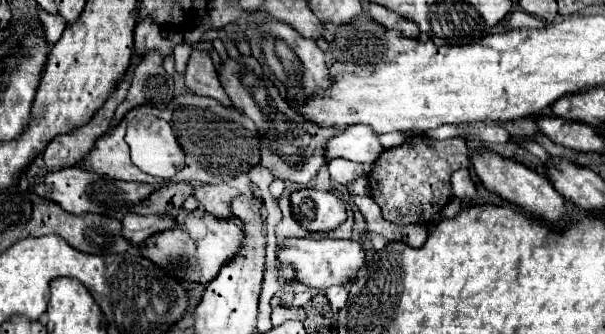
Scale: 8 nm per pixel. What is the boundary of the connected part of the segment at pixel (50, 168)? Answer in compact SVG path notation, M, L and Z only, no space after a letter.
M133 66L125 74L125 78L119 82L119 86L111 94L111 98L99 108L99 112L85 126L69 132L69 134L63 134L59 138L53 138L49 142L49 146L43 152L43 160L45 160L47 172L57 172L57 170L63 170L63 168L79 166L83 162L83 158L95 146L97 138L107 134L109 122L111 122L117 106L123 102L123 98L127 94L127 88L129 88L129 82L131 82L131 74L133 74Z

